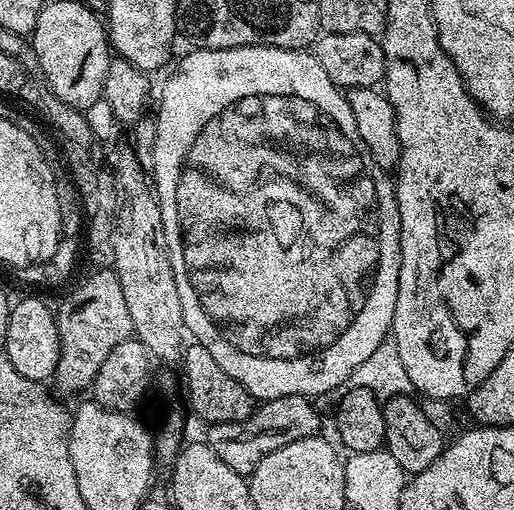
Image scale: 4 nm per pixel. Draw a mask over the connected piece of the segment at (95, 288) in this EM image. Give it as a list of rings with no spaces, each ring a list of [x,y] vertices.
[[[96,268],[91,272],[93,274],[85,282],[78,283],[65,296],[64,303],[60,307],[57,305],[54,310],[60,341],[60,359],[54,386],[61,395],[87,391],[94,376],[98,376],[98,368],[102,368],[102,360],[114,352],[114,344],[122,344],[122,340],[133,337],[126,296],[122,296],[122,284],[115,269]]]

